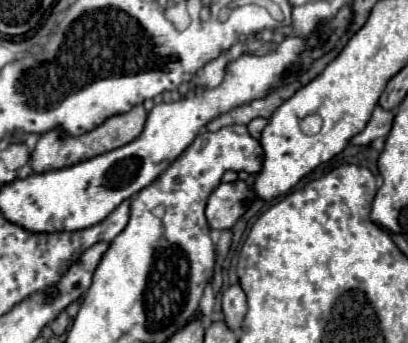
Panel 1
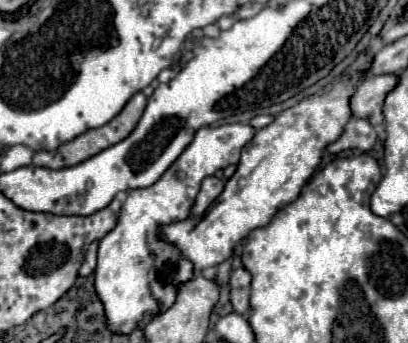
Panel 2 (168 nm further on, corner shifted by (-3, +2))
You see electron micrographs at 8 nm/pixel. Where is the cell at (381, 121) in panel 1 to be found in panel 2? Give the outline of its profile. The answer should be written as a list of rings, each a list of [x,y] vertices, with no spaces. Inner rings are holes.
[[[353,117],[347,125],[343,135],[329,145],[329,153],[339,153],[345,149],[361,149],[361,151],[371,151],[371,147],[377,141],[377,131],[375,127],[369,123],[369,119],[359,119]]]

